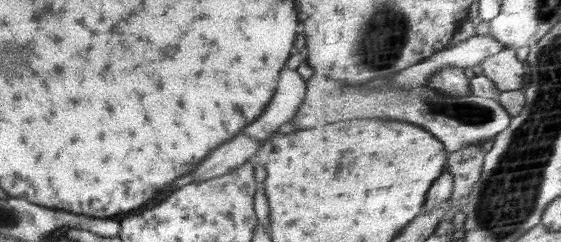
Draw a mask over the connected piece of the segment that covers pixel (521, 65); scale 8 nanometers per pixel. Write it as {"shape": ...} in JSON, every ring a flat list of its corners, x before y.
{"shape":[[509,46,487,59,482,66,484,74,490,76,505,92,523,88,525,74,529,74,525,62,517,58,517,49]]}

